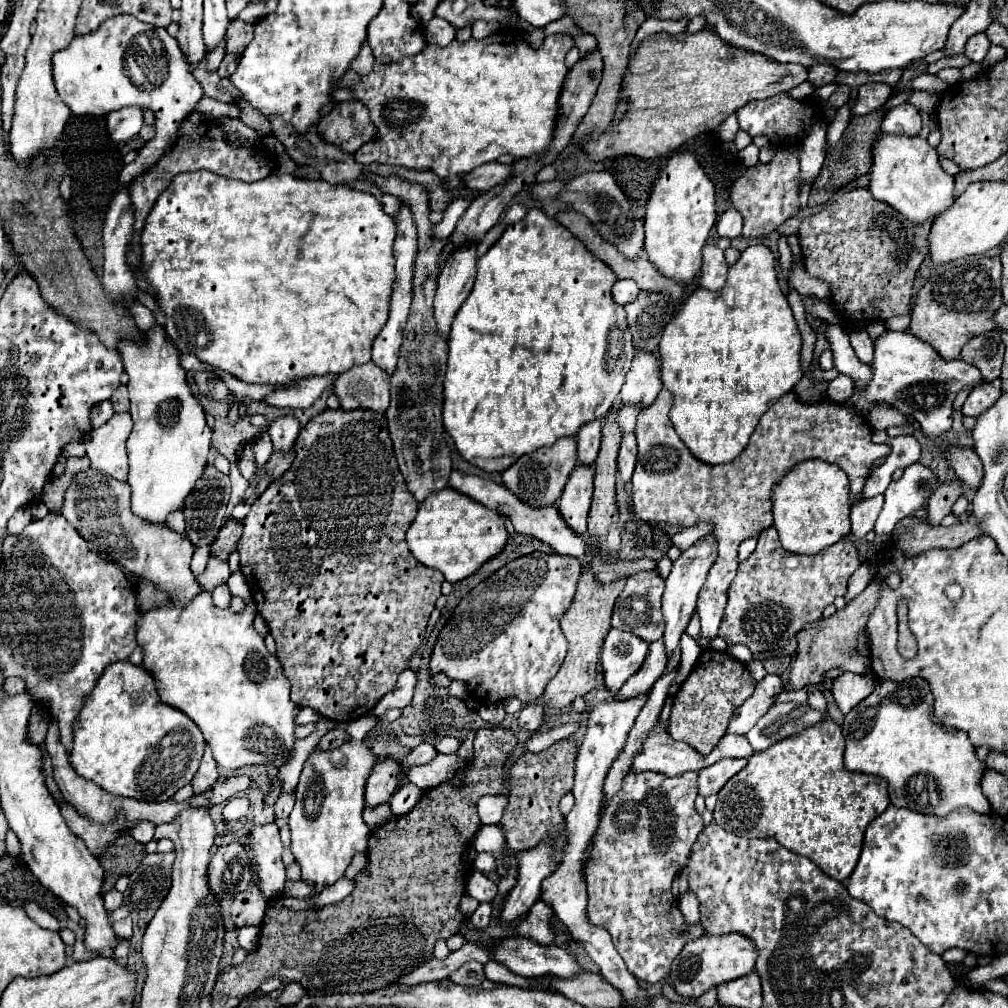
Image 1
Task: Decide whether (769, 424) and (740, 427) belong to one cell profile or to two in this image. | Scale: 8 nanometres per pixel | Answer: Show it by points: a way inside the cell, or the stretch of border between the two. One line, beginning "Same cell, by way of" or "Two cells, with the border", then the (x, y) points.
Two cells, with the border (739, 455), (748, 445), (756, 426), (758, 426), (758, 422), (760, 422), (760, 418), (770, 409), (774, 402), (780, 399)

